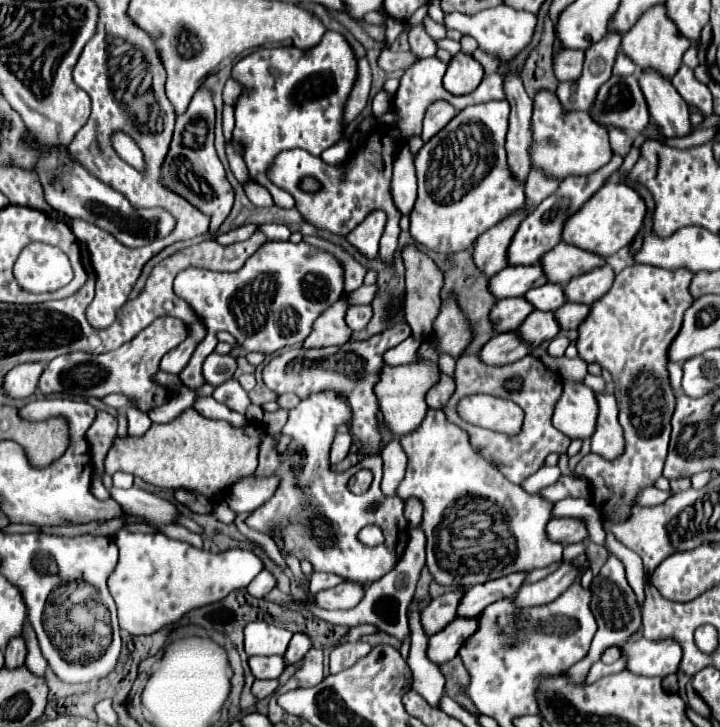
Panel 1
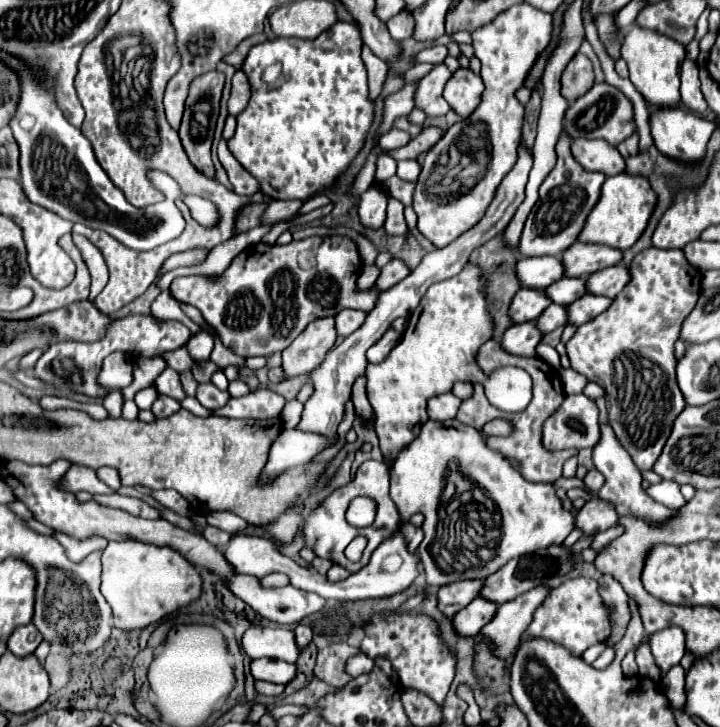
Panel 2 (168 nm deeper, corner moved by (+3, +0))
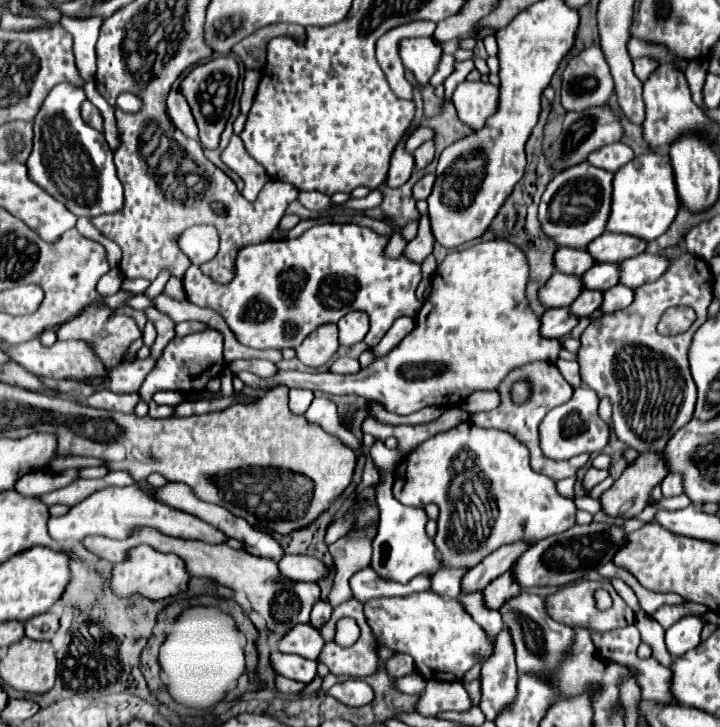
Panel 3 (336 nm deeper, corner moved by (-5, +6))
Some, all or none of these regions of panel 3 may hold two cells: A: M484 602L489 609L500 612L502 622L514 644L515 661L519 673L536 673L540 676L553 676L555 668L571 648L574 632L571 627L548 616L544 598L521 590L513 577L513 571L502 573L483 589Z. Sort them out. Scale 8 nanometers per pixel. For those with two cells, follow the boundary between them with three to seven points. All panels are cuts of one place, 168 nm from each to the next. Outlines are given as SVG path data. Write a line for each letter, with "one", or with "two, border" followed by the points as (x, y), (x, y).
A: two, border (521, 590), (509, 599), (496, 609)

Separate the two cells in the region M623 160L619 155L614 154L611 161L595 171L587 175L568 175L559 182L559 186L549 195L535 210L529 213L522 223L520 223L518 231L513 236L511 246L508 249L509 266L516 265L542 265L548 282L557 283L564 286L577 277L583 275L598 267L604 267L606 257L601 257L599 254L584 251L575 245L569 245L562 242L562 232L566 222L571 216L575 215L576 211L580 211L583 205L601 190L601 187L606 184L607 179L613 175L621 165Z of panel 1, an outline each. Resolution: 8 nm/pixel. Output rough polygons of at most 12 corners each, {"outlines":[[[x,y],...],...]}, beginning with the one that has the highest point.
{"outlines":[[[623,160],[568,175],[513,236],[509,266],[536,265]],[[560,242],[540,260],[548,282],[564,286],[606,257]]]}

